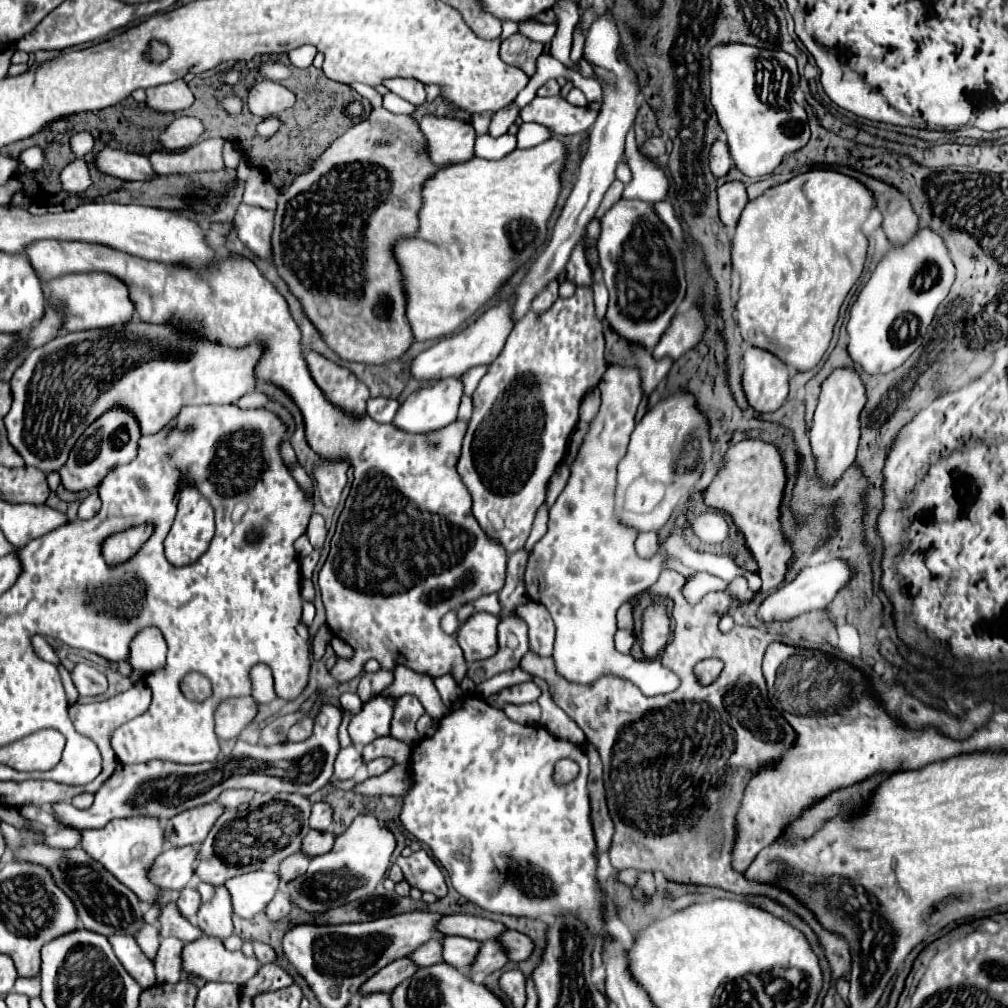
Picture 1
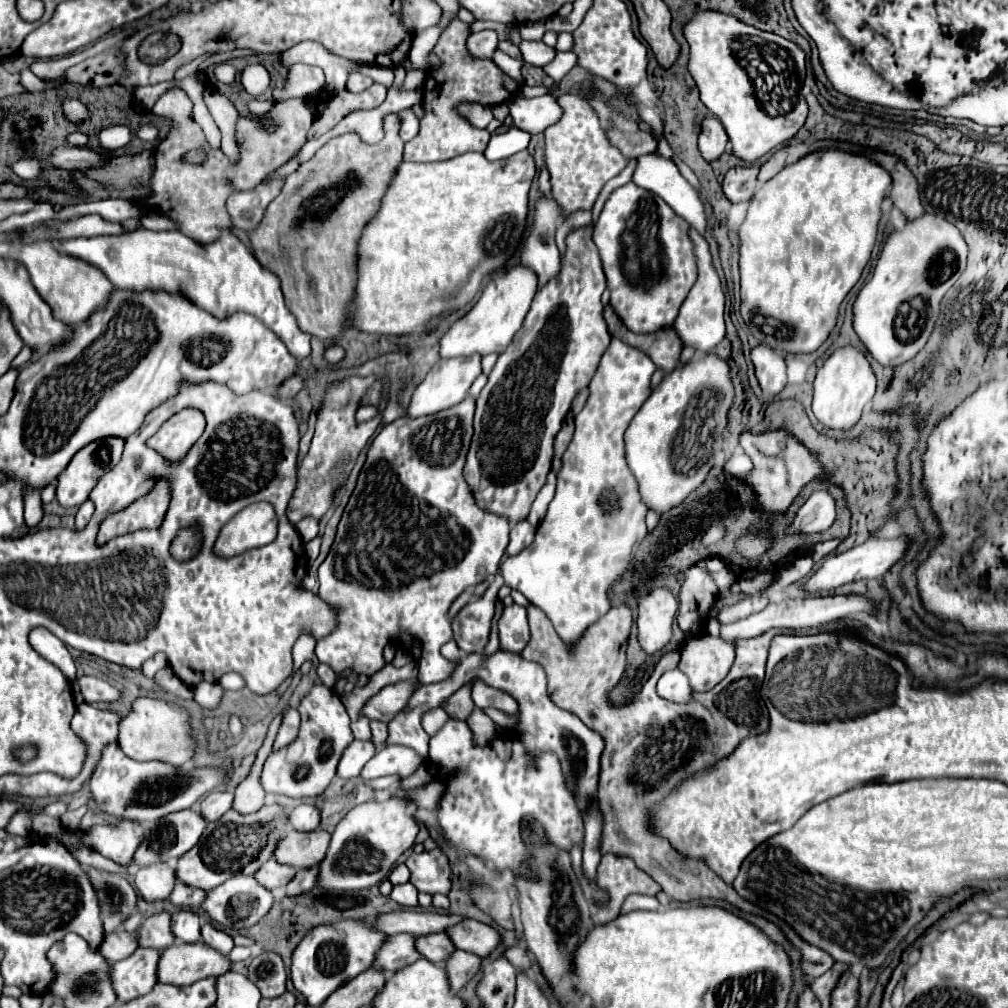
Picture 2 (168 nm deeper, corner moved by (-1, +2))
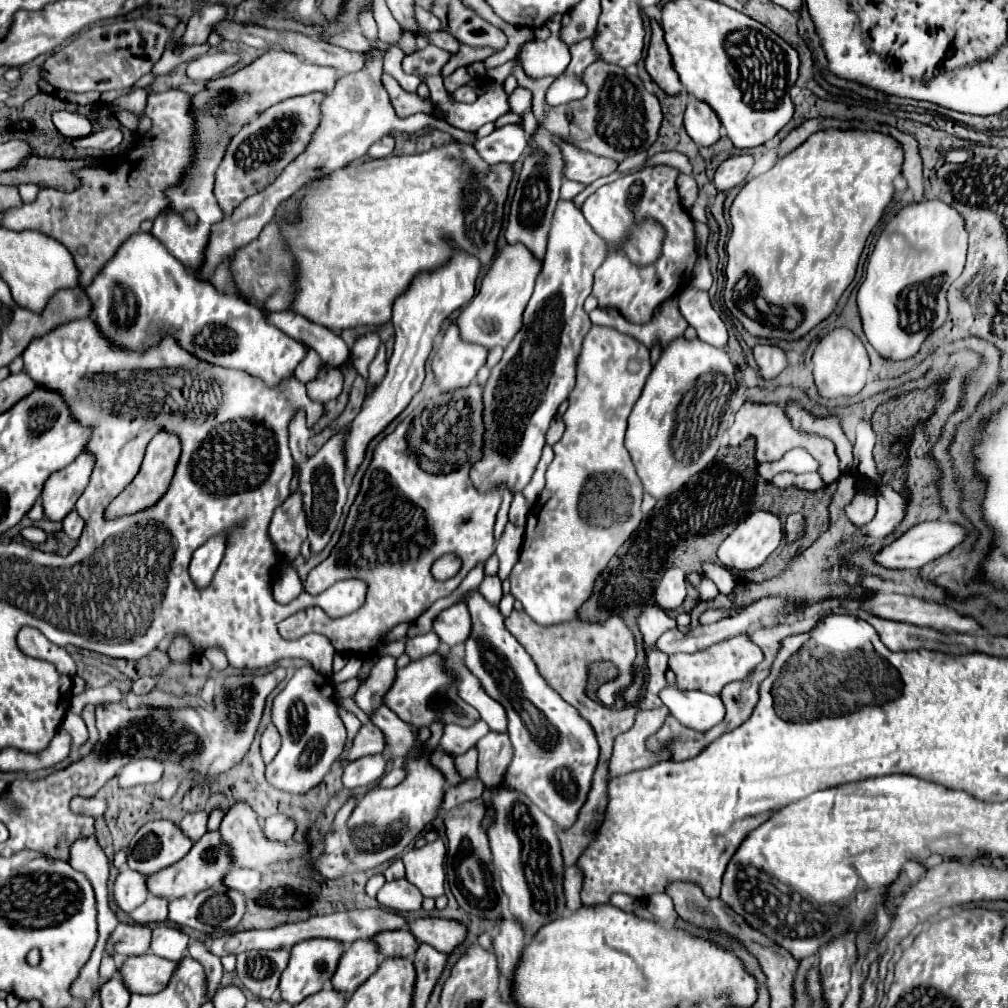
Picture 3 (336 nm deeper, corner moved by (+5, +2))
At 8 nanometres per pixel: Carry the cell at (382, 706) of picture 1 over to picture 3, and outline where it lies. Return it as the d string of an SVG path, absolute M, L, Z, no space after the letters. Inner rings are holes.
M438 649L432 655L426 655L422 659L410 661L406 667L398 669L396 683L388 691L388 697L384 697L384 703L402 719L408 721L414 727L430 727L434 721L442 721L444 725L454 723L462 727L470 727L476 721L480 721L478 711L460 699L456 689L456 677L452 677L444 665L444 653Z

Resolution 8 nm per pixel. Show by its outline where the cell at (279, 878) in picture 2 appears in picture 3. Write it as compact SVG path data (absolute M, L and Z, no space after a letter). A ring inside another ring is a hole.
M236 867L222 877L222 885L224 887L234 889L234 891L240 891L240 893L252 891L254 887L260 885L260 881L262 881L262 875L258 871L252 871L252 869L236 869Z

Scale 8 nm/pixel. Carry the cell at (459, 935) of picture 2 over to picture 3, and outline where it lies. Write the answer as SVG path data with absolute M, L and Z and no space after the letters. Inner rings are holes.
M412 919L408 921L408 931L416 941L432 945L442 953L450 953L466 937L466 929L458 921L448 919Z

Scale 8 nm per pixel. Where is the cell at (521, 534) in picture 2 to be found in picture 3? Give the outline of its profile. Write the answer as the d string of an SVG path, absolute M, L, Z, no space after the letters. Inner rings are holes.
M514 493L514 499L512 499L512 505L510 505L510 511L508 511L508 519L518 525L518 527L524 527L526 525L526 515L528 515L530 507L528 507L528 501L522 493Z

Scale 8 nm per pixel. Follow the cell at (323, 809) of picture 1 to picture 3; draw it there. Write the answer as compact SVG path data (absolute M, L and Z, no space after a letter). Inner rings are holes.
M272 815L264 821L262 825L264 829L264 835L270 839L270 841L288 841L294 837L296 833L296 827L294 823L286 817L286 815Z

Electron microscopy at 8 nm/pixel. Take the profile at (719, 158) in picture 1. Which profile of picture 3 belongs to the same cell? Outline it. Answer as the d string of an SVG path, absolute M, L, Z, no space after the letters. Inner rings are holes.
M692 97L688 101L684 127L698 147L710 147L720 139L720 119L716 117L714 109L700 99Z

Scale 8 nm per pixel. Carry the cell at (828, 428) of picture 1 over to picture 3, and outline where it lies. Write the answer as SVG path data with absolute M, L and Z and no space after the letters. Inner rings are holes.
M838 327L818 341L812 363L814 363L814 381L818 385L820 395L828 399L836 399L836 397L852 397L854 393L862 391L866 383L866 371L870 359L860 337L846 327Z

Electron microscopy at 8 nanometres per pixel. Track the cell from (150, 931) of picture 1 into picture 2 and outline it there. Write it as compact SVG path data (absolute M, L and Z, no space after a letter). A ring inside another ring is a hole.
M124 929L114 931L110 935L104 935L104 939L100 943L102 955L106 955L106 959L112 963L130 957L138 947L140 947L138 945L138 933L130 933Z

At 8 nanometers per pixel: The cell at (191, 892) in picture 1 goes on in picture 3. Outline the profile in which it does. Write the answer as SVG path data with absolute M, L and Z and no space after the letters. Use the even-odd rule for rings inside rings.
M158 925L152 929L150 953L168 961L180 961L180 957L184 957L184 949L188 947L188 941L190 937L184 931Z

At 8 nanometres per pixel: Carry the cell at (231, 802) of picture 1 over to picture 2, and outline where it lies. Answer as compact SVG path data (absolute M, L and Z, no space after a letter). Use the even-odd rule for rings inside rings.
M216 791L204 797L204 801L200 803L200 813L206 817L206 821L214 821L222 817L226 811L230 811L232 803L234 803L234 793Z

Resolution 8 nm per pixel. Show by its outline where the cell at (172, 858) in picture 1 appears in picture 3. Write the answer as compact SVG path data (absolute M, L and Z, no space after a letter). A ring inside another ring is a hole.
M122 869L120 875L116 877L114 889L112 889L112 897L116 901L116 905L130 913L132 909L136 909L140 903L146 901L148 891L144 889L144 875L132 871L132 869Z

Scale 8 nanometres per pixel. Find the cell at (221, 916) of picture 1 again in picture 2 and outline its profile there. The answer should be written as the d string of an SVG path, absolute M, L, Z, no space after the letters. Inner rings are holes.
M204 923L202 925L202 941L208 943L208 945L212 945L214 949L218 949L224 955L228 955L232 951L232 947L234 947L232 937L226 935L224 931L216 929L212 923Z

